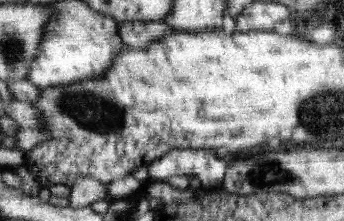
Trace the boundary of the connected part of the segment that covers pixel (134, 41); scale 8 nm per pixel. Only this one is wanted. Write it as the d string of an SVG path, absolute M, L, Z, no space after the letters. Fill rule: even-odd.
M125 20L118 23L119 37L127 46L143 48L155 40L163 39L163 36L176 30L171 25L149 20Z

